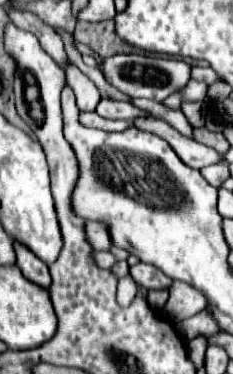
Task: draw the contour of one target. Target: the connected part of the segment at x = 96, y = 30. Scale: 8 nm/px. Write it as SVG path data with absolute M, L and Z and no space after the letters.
M104 20L104 22L96 22L96 24L78 22L76 30L74 30L74 38L78 42L88 44L94 52L98 52L104 58L116 54L140 52L122 38L118 38L118 34L114 30L114 20Z

